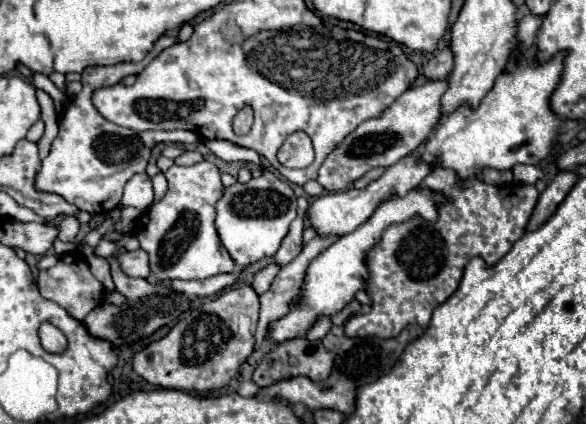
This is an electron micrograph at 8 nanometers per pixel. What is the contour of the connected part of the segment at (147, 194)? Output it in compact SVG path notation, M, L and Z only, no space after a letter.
M141 172L135 174L127 184L125 184L125 194L121 204L123 206L133 206L137 210L147 210L153 202L153 188L151 188L151 178Z

